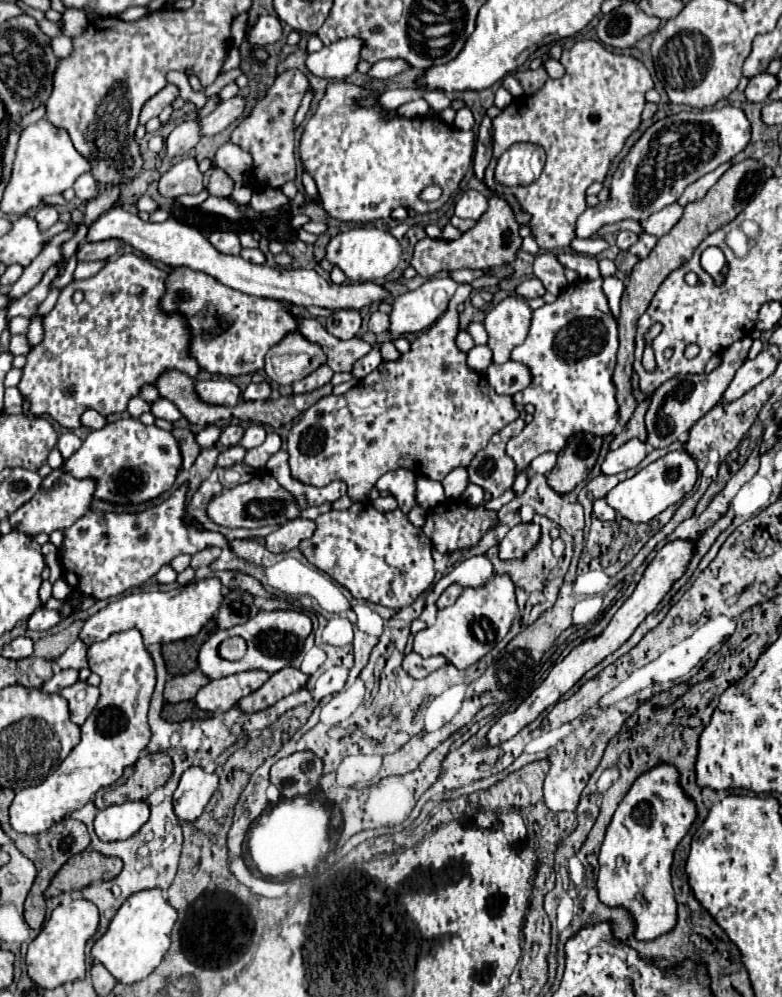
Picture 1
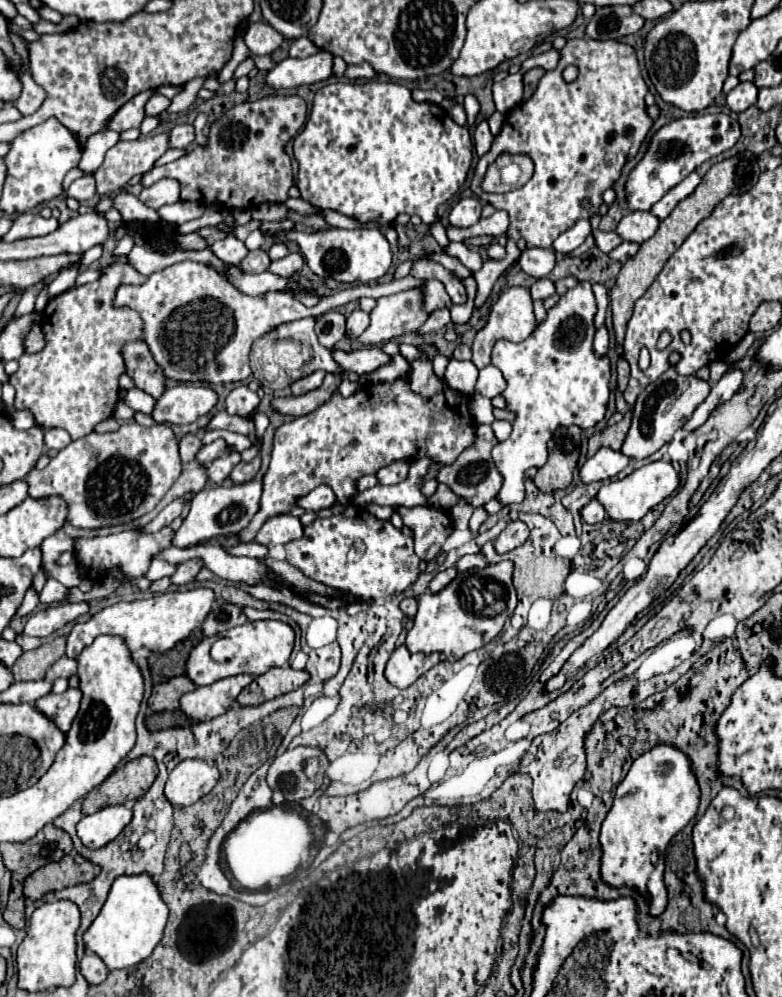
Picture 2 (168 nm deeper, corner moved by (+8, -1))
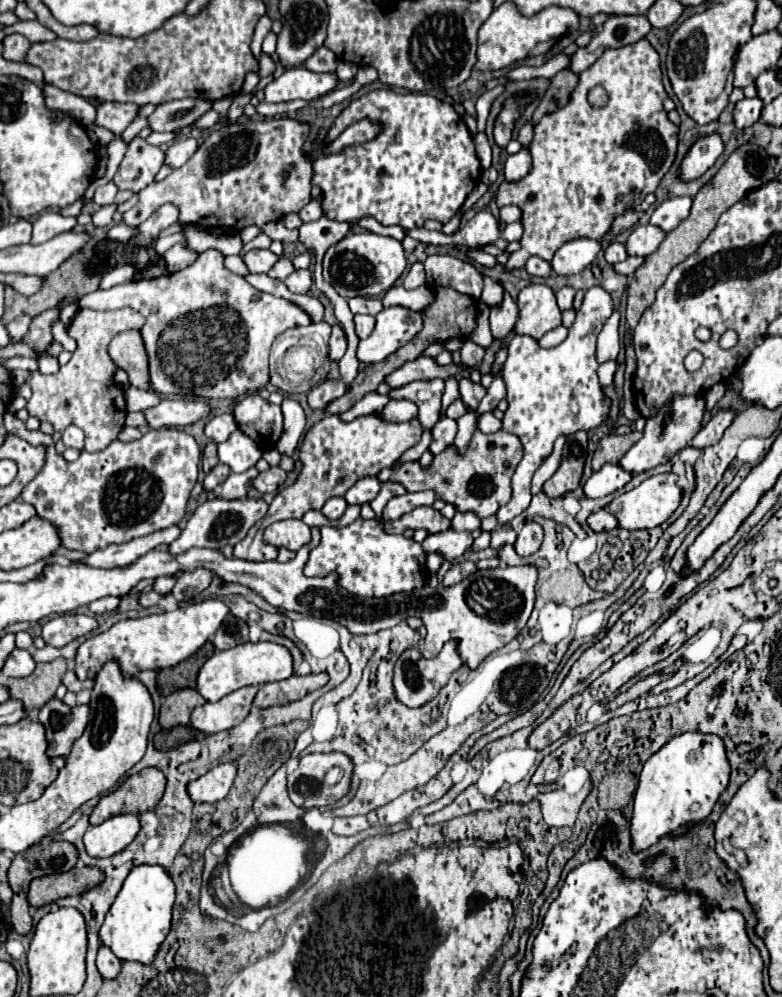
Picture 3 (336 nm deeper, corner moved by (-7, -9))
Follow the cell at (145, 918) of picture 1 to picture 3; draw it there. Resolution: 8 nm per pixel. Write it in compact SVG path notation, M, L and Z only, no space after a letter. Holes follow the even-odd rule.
M138 865L126 877L122 891L112 903L104 925L100 927L102 945L110 947L120 961L136 961L140 965L152 965L166 935L172 927L174 907L174 883L170 875L158 865Z

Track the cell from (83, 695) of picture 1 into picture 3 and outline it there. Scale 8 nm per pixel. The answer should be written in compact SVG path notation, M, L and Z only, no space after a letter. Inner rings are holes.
M50 699L38 713L40 723L46 727L48 755L70 755L74 741L84 733L88 723L88 705L68 707L60 699Z

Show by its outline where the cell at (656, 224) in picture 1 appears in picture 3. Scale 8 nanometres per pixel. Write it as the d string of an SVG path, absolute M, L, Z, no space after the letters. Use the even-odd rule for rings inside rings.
M650 223L636 225L626 241L626 251L628 251L628 255L648 257L650 253L654 253L658 249L658 245L664 241L664 237L666 237L666 233L656 225L650 225Z

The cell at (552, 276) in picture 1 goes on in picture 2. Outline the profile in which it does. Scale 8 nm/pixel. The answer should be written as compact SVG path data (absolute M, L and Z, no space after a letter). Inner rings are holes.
M539 247L523 249L517 263L527 275L541 279L551 273L551 269L555 265L555 253L553 253L553 249L539 249Z

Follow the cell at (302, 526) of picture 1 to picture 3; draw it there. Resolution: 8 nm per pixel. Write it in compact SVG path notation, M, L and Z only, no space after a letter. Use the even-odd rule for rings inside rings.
M286 519L272 523L264 531L264 541L274 547L286 547L290 551L298 551L300 547L308 545L312 541L310 527L300 519Z

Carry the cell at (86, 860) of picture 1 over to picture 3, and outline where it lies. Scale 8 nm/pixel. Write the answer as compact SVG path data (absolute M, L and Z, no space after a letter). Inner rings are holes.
M74 867L66 873L46 875L30 883L28 901L32 907L54 903L68 895L82 895L104 881L104 873L96 867Z

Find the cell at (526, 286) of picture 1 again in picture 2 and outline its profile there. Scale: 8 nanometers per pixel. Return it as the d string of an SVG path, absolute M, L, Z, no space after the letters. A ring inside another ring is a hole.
M543 277L543 279L539 279L539 281L535 281L531 285L531 297L533 299L547 299L553 293L555 293L555 283L551 279L547 279L547 277Z

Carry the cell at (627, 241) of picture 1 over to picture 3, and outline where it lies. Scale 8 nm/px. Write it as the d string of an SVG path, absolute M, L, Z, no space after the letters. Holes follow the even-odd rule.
M612 241L606 251L604 251L604 257L608 263L618 263L618 261L624 261L628 257L626 253L626 245L624 243L618 243L618 241Z

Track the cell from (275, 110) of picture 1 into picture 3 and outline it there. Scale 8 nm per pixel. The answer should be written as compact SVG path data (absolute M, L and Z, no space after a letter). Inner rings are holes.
M290 117L280 119L248 119L246 123L232 123L220 127L208 135L208 139L198 147L198 151L180 167L174 169L166 179L154 181L140 191L140 201L130 211L124 213L126 225L140 225L146 221L160 205L172 201L180 209L178 221L202 227L224 227L228 231L240 231L248 225L262 227L268 221L278 221L288 213L298 213L310 201L310 177L312 163L306 159L302 145L308 139L310 125Z

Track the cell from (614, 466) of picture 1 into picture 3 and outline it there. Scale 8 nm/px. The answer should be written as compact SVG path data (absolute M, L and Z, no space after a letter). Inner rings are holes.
M606 463L600 471L592 473L592 477L584 483L584 493L586 493L586 497L592 497L592 499L606 497L606 495L622 489L630 479L632 479L632 475L628 471L624 471L620 465Z

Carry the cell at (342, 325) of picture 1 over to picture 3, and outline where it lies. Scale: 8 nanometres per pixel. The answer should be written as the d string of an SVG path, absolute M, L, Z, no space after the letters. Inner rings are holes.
M340 325L332 327L332 337L330 337L330 359L332 361L340 361L342 355L346 353L348 341L346 341L346 333Z

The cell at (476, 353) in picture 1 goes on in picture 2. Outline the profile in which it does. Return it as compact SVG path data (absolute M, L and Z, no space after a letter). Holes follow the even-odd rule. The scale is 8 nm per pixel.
M451 359L445 371L445 383L449 389L457 389L459 393L465 393L465 397L473 395L473 387L477 381L477 367L471 361L457 361Z

